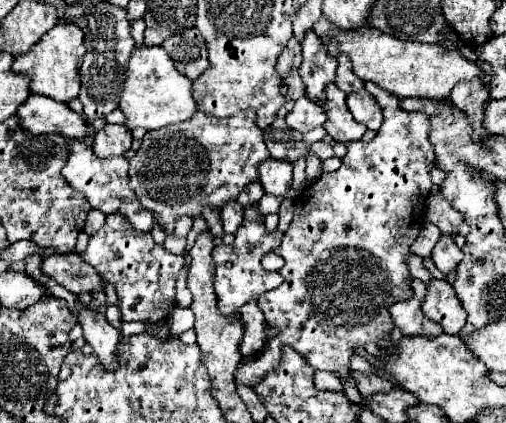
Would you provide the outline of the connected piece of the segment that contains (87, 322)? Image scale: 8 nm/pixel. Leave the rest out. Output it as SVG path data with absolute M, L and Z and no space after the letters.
M78 304L78 310L80 310L78 322L84 328L86 342L94 348L98 362L106 370L114 372L114 368L118 368L118 344L122 342L122 332L112 328L102 314L98 314L90 308Z

